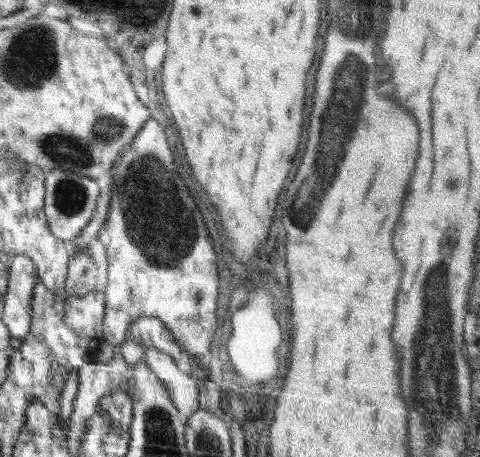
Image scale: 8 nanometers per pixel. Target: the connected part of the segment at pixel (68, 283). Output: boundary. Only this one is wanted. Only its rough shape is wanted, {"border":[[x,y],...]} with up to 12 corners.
{"border":[[88,249],[70,255],[64,294],[96,289],[98,269]]}

